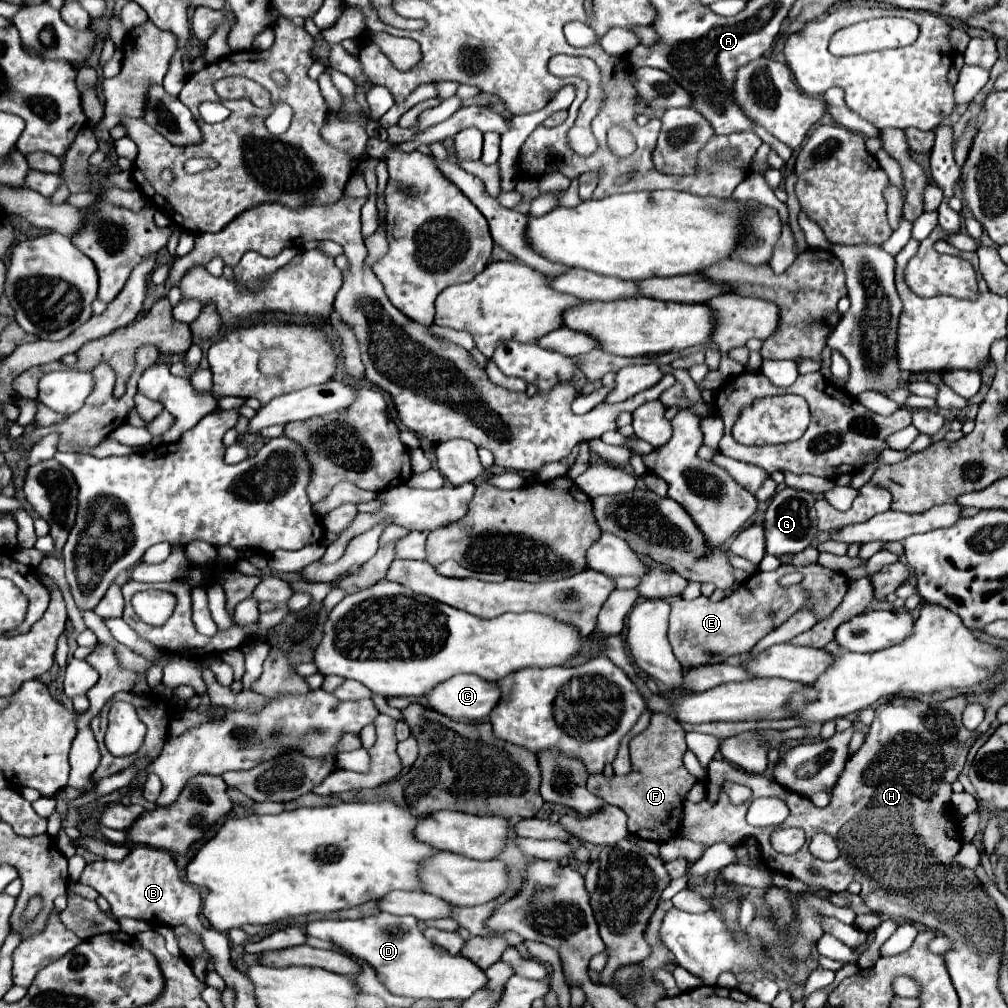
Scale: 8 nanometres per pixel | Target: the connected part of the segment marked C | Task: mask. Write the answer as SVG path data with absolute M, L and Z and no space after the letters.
M456 674L426 694L428 706L450 718L482 720L500 700L496 682L486 682L474 674Z

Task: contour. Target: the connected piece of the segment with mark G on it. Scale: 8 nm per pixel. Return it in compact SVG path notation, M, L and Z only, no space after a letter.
M782 488L778 490L764 516L764 530L766 530L766 552L772 556L780 554L798 554L812 546L816 534L818 534L818 516L814 508L814 496L804 490L796 488Z

